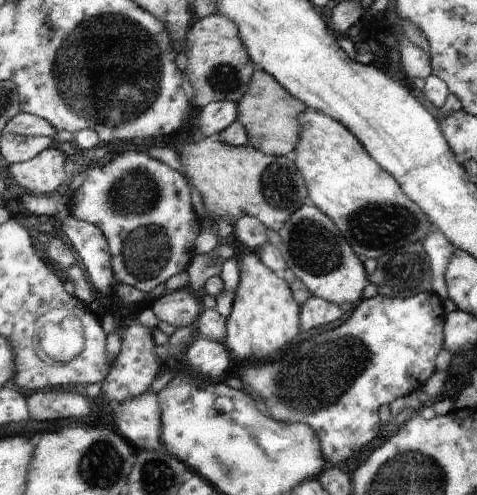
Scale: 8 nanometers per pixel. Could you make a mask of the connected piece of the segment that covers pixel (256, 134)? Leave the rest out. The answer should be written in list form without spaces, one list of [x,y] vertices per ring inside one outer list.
[[[260,70],[250,80],[249,91],[238,103],[237,120],[246,130],[249,146],[271,156],[292,157],[297,144],[301,142],[301,114],[307,107],[292,97],[284,86],[272,76]]]

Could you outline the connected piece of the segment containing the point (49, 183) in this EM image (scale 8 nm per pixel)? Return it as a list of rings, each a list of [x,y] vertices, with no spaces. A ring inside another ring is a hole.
[[[46,148],[31,160],[11,163],[10,174],[30,194],[52,194],[64,180],[64,156],[56,148]]]

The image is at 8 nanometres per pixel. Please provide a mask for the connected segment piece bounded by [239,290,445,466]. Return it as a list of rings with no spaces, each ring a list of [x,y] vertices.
[[[432,290],[406,299],[374,296],[362,300],[344,324],[299,342],[280,360],[241,366],[239,379],[244,384],[245,392],[254,401],[267,402],[268,414],[274,420],[308,424],[320,440],[322,456],[330,464],[338,466],[348,462],[378,436],[378,408],[382,404],[390,405],[399,397],[419,392],[428,382],[436,370],[434,358],[442,348],[442,338],[445,338],[442,328],[445,328],[444,306],[440,296]]]

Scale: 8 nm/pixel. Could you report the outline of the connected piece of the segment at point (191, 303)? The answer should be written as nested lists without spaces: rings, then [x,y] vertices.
[[[188,286],[174,291],[166,291],[153,300],[149,306],[160,321],[164,321],[176,328],[186,328],[194,324],[194,318],[200,314],[202,306],[200,300],[190,294],[194,292]]]

